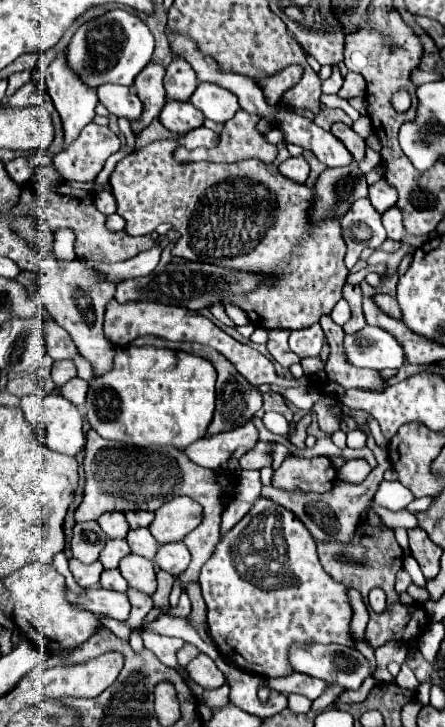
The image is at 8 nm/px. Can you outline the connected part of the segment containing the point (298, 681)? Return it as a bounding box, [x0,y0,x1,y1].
[259,673,329,699]

